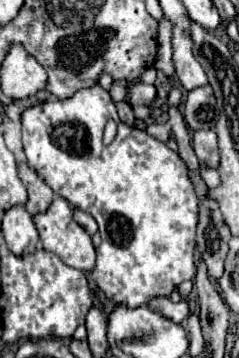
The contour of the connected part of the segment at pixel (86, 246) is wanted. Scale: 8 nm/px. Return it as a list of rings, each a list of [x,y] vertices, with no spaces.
[[[56,197],[46,213],[34,217],[34,225],[46,251],[52,251],[74,269],[92,271],[96,265],[92,237],[78,227],[78,223],[70,227],[72,221],[72,207],[62,197]]]

